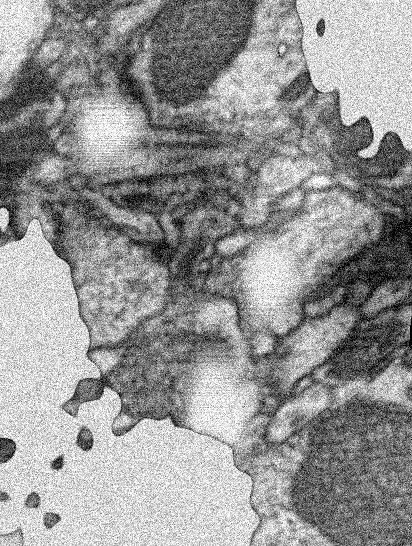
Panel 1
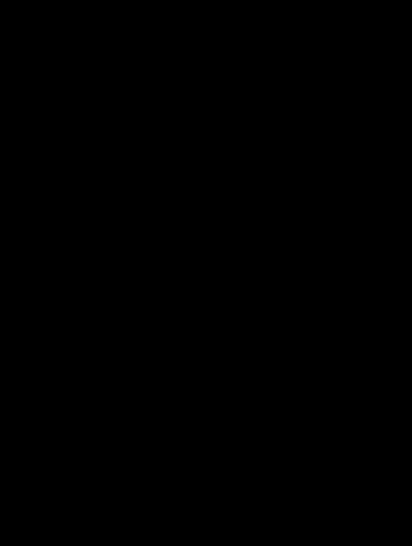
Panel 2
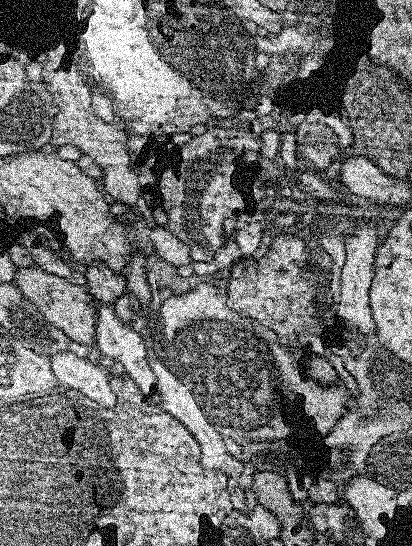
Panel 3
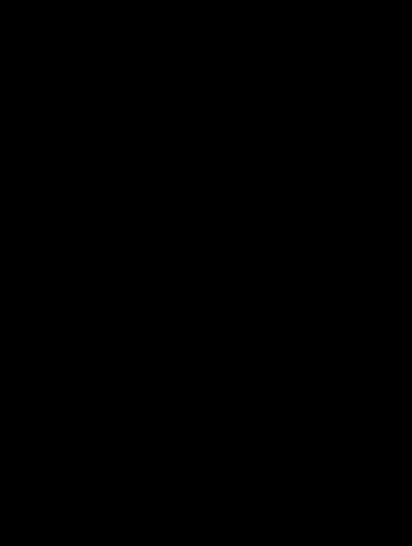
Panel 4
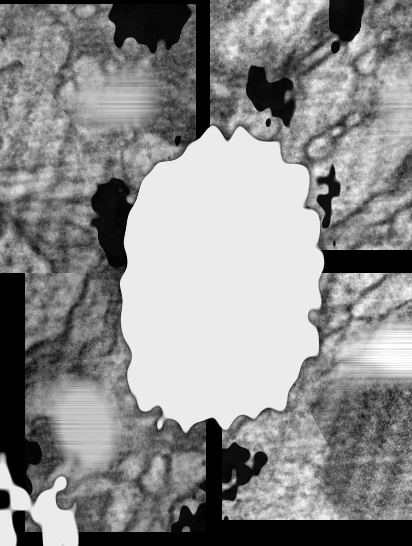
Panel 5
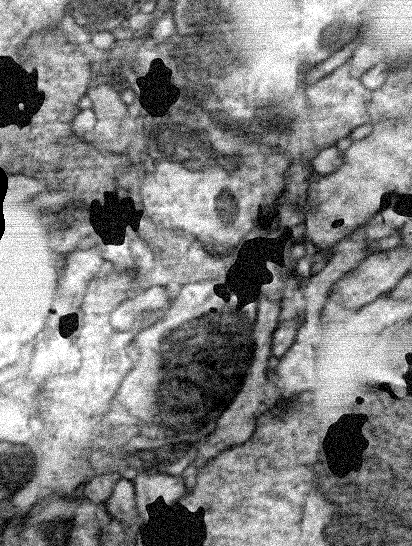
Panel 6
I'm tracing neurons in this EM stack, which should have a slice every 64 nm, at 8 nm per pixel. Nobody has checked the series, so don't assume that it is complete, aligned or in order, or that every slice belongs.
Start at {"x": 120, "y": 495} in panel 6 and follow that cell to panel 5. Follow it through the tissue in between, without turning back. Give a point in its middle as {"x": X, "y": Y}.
{"x": 154, "y": 481}

